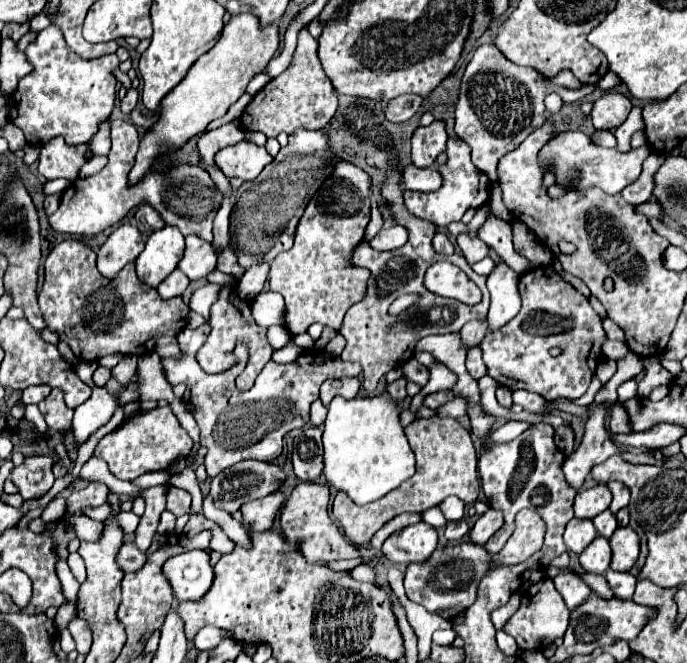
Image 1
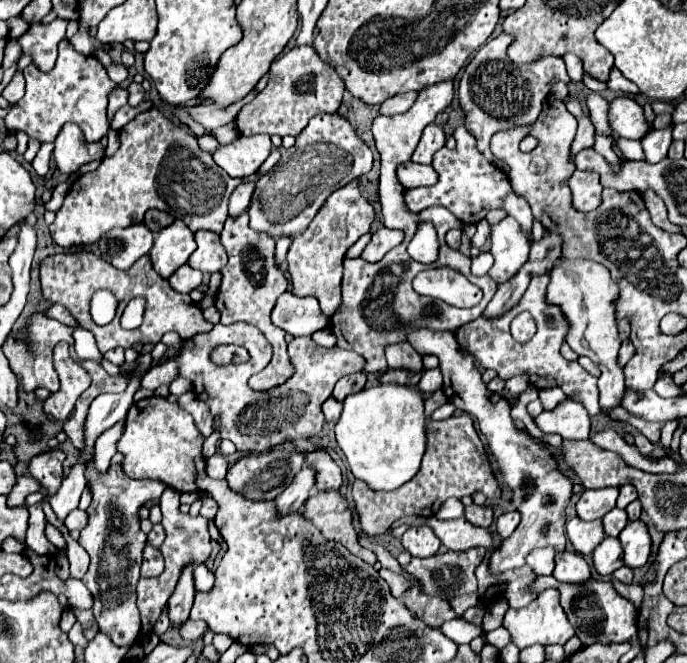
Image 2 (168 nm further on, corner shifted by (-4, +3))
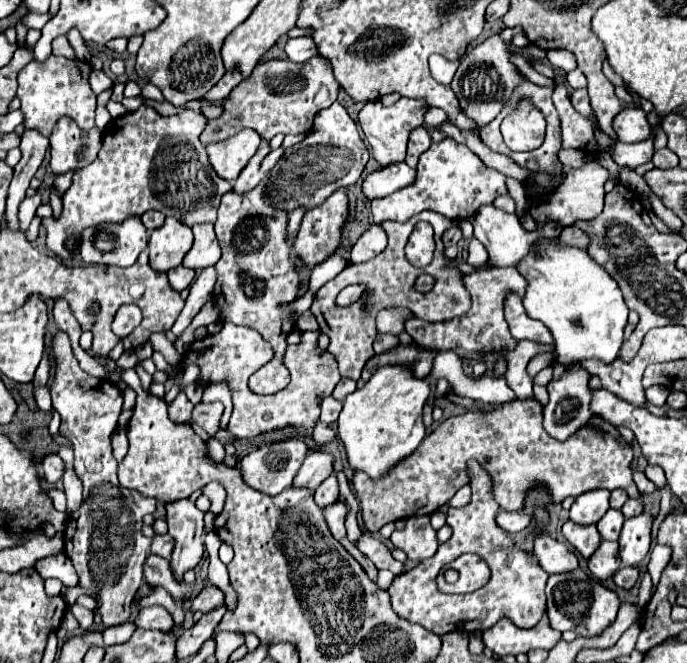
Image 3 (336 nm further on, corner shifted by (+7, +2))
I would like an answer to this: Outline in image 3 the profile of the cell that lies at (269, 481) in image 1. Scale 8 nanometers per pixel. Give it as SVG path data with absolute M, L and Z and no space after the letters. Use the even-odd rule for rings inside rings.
M304 440L270 442L270 448L264 444L262 448L256 448L244 456L240 470L252 488L276 496L292 486L292 480L300 470L308 450L310 448Z

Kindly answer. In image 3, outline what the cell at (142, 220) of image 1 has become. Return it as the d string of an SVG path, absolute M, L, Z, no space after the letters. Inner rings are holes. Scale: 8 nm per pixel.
M148 210L148 212L144 212L142 214L142 222L144 222L144 226L148 228L148 230L154 230L154 228L158 228L162 222L164 222L164 214L162 212L158 212L158 210Z

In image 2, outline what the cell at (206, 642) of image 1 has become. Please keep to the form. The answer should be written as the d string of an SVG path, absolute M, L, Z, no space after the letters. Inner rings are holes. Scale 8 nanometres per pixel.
M187 621L187 625L183 625L183 629L179 629L181 637L187 641L197 641L199 637L203 637L205 631L207 631L205 621Z

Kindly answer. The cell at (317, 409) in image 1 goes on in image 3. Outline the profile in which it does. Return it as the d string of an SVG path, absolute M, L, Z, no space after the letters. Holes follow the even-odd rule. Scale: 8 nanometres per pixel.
M328 396L328 398L322 400L320 422L322 422L322 424L332 424L332 422L338 420L340 412L342 412L342 402L338 402L338 400L334 400L332 396Z

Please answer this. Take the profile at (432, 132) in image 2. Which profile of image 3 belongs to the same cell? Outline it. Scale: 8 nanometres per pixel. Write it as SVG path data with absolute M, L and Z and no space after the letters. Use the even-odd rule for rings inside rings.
M416 128L412 134L410 134L410 142L408 142L408 156L406 156L406 164L410 168L416 168L418 164L418 158L422 152L426 152L432 144L432 138L430 134L424 130L424 128Z

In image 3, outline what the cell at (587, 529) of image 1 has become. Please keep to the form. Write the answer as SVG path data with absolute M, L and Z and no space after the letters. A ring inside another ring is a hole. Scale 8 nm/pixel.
M568 520L568 522L562 526L562 534L564 534L564 538L566 538L572 546L576 546L576 550L578 550L584 558L590 558L590 556L596 552L596 548L600 546L600 542L602 542L600 532L596 530L594 524L592 524L592 526L580 526L580 524L574 524L574 522Z

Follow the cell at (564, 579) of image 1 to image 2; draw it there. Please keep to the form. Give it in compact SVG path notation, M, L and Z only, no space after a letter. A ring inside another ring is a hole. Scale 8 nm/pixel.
M563 551L563 553L555 555L553 577L561 583L581 585L581 583L587 583L591 579L591 569L589 569L587 561L581 555Z

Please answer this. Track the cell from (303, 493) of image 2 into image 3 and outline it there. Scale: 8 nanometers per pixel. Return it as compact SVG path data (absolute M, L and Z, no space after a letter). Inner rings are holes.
M314 450L302 464L292 486L320 486L334 472L334 456L322 450Z

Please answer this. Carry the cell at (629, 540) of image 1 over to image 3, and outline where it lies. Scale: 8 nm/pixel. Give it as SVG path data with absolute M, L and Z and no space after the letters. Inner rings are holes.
M642 512L640 516L628 518L624 522L624 528L618 540L622 564L636 566L646 558L652 542L652 524L654 524L654 516L648 512Z

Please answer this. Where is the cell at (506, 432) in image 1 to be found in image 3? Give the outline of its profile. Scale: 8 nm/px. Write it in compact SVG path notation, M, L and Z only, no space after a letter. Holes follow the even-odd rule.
M566 370L548 384L550 402L544 408L544 428L556 440L570 438L594 416L590 410L592 390L586 370Z

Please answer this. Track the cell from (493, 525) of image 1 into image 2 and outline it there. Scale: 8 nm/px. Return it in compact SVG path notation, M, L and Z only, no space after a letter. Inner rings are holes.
M509 511L509 513L503 513L495 519L495 531L501 535L501 537L509 537L515 527L519 525L519 513L517 511Z

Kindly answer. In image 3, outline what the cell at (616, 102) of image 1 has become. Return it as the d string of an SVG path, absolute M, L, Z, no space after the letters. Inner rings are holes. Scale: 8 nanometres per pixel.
M636 106L622 108L622 112L616 116L614 130L620 142L642 142L652 136L652 126L648 124L644 110Z

